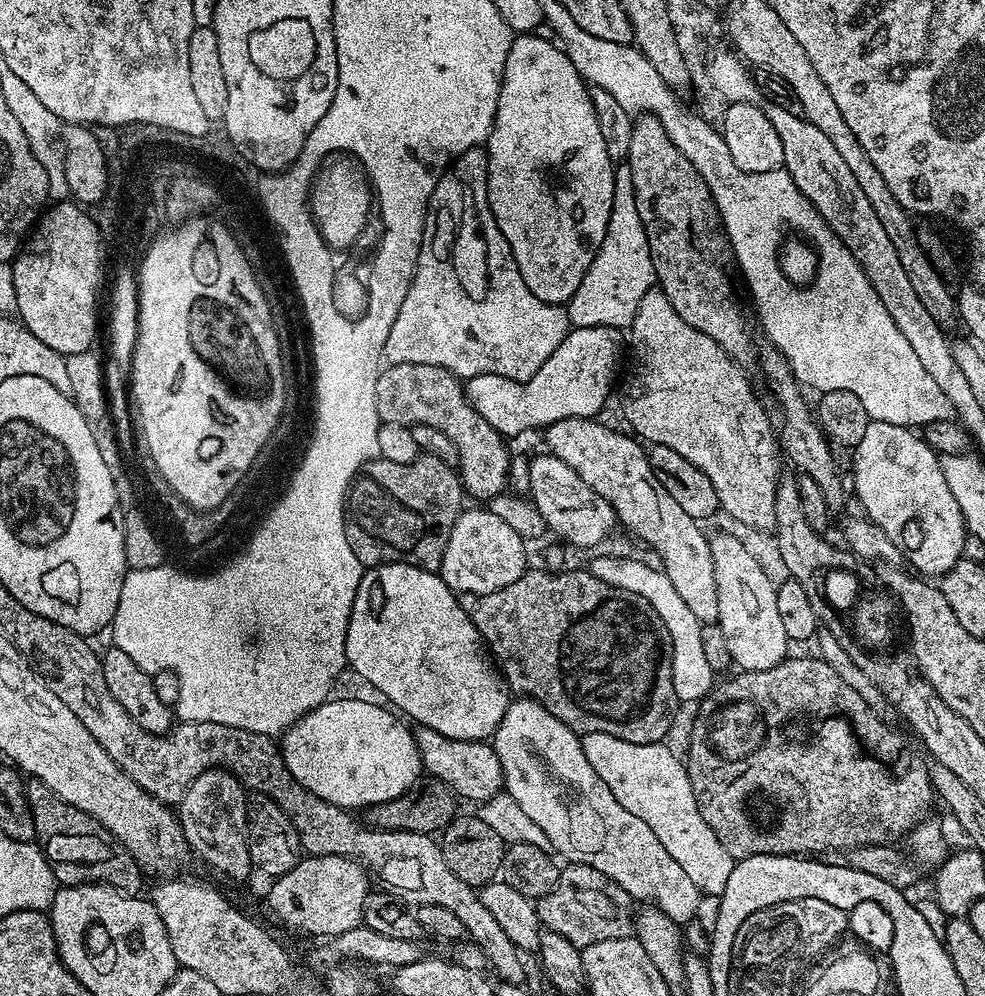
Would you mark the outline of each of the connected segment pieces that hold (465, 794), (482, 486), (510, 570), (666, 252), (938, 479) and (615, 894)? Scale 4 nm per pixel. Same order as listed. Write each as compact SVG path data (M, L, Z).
M421 724L412 728L412 737L418 746L421 769L427 775L429 772L428 776L433 781L443 783L461 801L464 799L483 802L505 791L502 762L498 762L498 754L491 743L483 740L446 738L446 734L438 734L438 730L430 730L430 726Z
M414 362L405 364L388 364L381 367L378 386L374 390L374 406L378 406L380 423L400 423L404 425L425 424L432 426L446 434L454 442L458 450L458 475L465 493L469 497L477 496L477 501L487 502L492 497L503 493L510 483L510 461L508 462L508 448L505 437L498 430L490 426L478 411L474 410L464 393L461 377L442 366L418 366Z
M469 507L461 512L454 522L454 530L450 530L450 542L446 542L439 573L453 592L473 592L475 596L481 596L496 588L510 586L510 582L518 582L530 561L524 549L525 539L515 533L509 523L488 511L487 507L476 507L480 508Z
M647 114L635 117L626 166L634 182L638 218L642 218L642 230L646 230L646 242L650 246L650 258L660 291L666 294L670 306L678 310L678 318L682 318L682 322L690 322L694 330L702 330L702 334L714 338L714 342L718 342L718 346L726 350L730 359L739 361L740 355L752 348L753 321L750 316L748 321L743 306L732 297L732 280L724 269L724 259L729 259L730 256L728 238L721 231L720 213L712 202L712 195L702 174L698 174L690 158L686 158L686 154L682 154L682 150L678 150L678 146L674 146L670 138L666 138L662 122L658 122L656 116Z
M871 421L866 426L866 434L854 447L850 484L851 487L852 484L856 487L856 496L864 507L863 515L873 520L882 530L882 534L886 534L886 538L894 542L901 557L905 561L908 559L913 564L911 567L921 577L939 578L965 555L966 529L958 510L958 502L954 502L954 494L950 494L950 486L946 486L941 457L924 441L923 435L916 433L915 436L912 432L915 431L911 427L902 424Z
M569 863L561 867L557 885L544 897L537 899L535 906L540 923L547 931L562 934L566 942L581 950L586 946L594 946L594 942L626 938L634 932L632 895L622 890L618 882L606 878L606 874L585 864Z

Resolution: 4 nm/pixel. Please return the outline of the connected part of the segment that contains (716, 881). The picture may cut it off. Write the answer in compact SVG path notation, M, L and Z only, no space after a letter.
M583 733L580 736L582 750L586 754L586 762L594 766L594 774L606 782L606 786L614 794L630 814L642 818L662 846L666 846L670 858L682 866L682 870L698 886L701 893L719 896L726 890L726 882L730 882L730 874L736 861L718 842L718 834L706 826L706 818L698 810L698 802L694 798L694 790L690 786L688 766L667 748L667 743L635 744L622 742L622 738L614 738L614 734Z

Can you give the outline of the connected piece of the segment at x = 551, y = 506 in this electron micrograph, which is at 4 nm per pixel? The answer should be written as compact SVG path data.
M551 454L543 455L527 461L526 486L531 504L541 514L545 527L580 548L600 543L618 524L610 502L606 502L602 494L594 494L594 490L566 466L566 462Z

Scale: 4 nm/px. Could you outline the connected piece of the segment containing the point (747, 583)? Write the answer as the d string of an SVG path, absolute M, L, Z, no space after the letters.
M728 532L709 539L710 558L714 558L714 583L718 585L718 618L730 658L737 669L746 672L770 670L789 655L790 641L778 614L778 584L768 577L760 560Z

